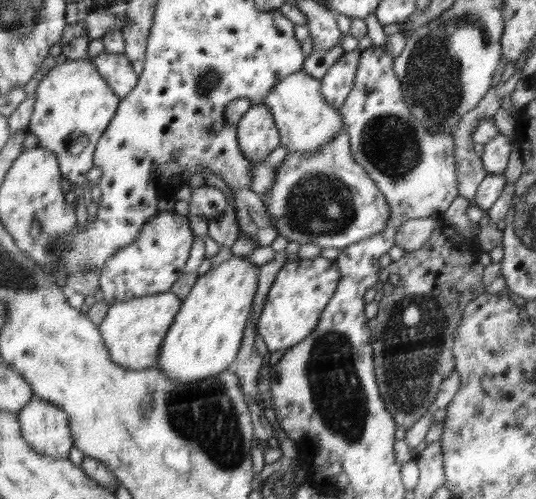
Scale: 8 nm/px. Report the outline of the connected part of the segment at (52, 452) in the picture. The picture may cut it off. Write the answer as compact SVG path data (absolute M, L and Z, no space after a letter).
M32 396L17 413L17 418L22 437L36 453L53 458L68 458L74 445L63 409Z

